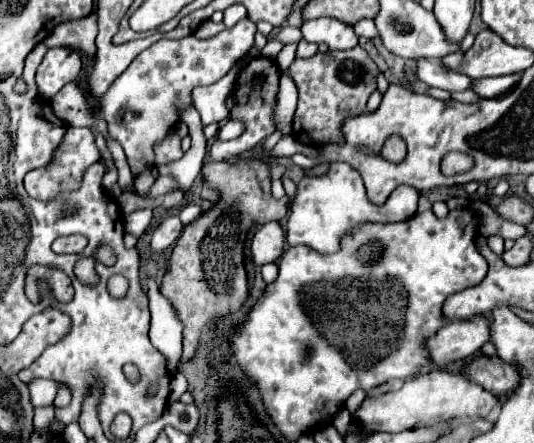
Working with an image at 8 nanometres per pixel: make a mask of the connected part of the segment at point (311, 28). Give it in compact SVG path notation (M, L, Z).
M314 18L302 24L304 40L308 42L326 42L330 50L350 50L358 44L358 36L352 26L346 26L334 18Z

